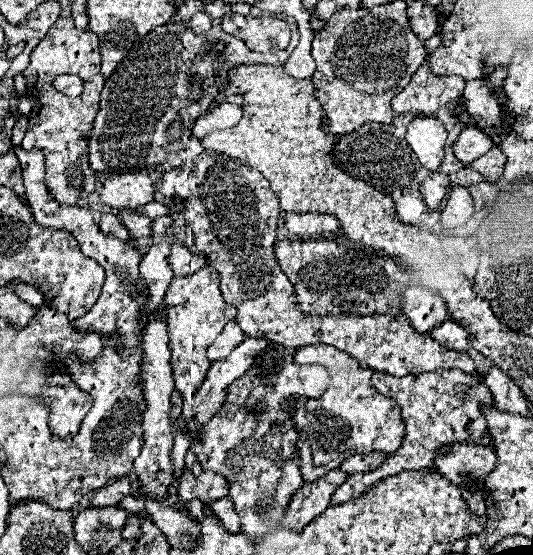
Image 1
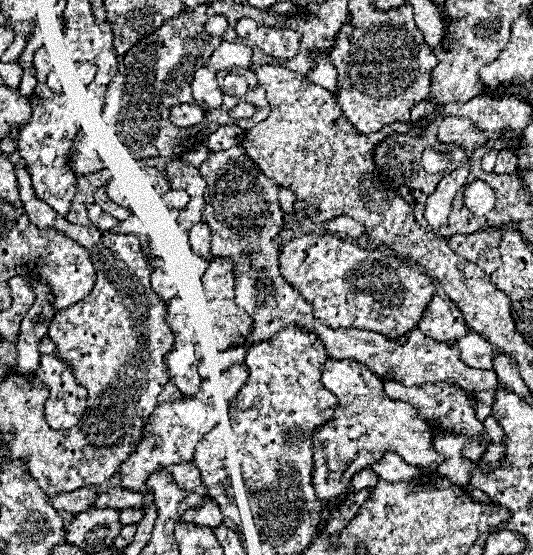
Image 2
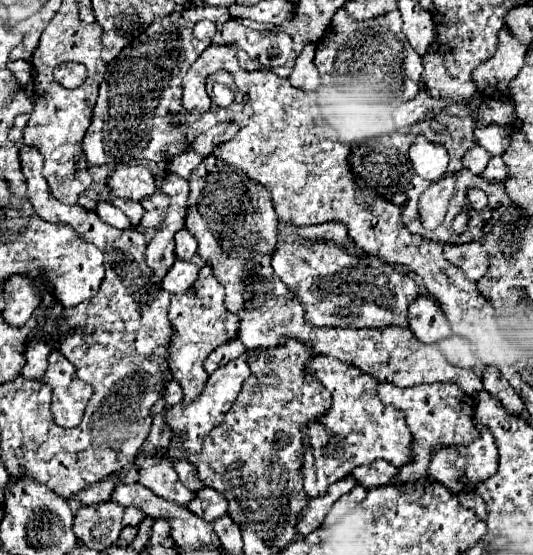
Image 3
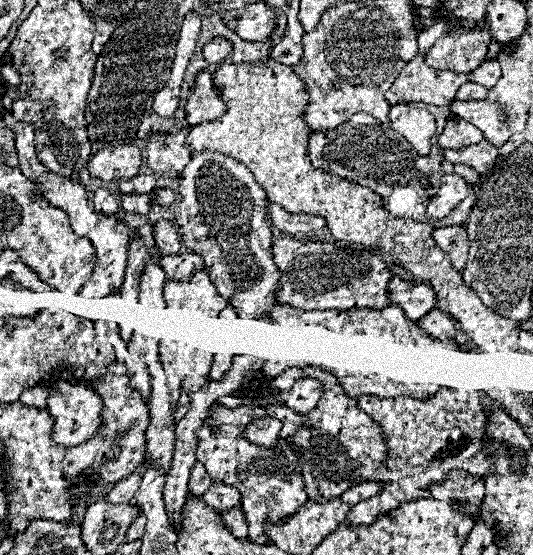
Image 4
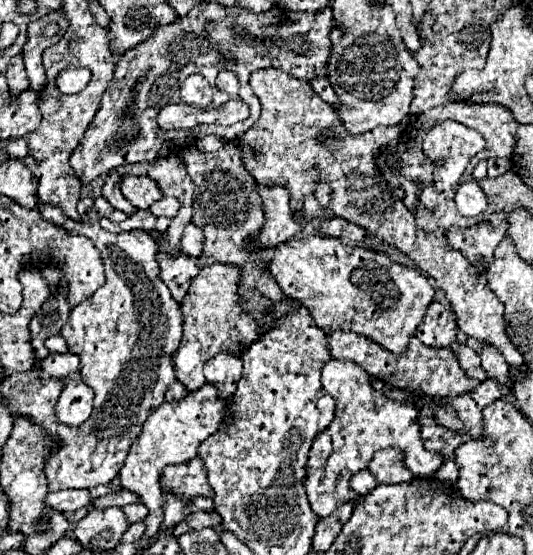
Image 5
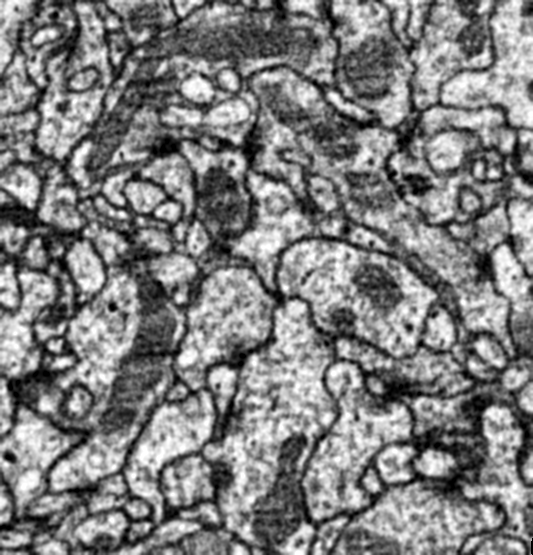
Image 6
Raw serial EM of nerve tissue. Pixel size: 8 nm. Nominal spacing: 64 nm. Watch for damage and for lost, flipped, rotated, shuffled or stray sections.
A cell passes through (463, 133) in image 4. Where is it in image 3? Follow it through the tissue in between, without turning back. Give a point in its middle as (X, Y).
(476, 160)

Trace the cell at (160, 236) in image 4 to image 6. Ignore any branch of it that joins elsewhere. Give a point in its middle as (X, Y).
(198, 241)

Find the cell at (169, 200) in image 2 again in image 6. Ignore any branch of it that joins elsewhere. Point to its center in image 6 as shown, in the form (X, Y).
(169, 211)

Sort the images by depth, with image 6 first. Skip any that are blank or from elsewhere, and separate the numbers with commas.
6, 5, 2, 3, 1, 4

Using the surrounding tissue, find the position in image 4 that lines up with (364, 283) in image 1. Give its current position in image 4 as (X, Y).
(357, 276)

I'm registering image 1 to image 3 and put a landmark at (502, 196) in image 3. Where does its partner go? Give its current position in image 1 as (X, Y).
(502, 185)

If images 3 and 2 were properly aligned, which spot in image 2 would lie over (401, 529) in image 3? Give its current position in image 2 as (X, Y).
(410, 526)

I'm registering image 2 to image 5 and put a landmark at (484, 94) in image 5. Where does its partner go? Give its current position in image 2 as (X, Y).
(499, 89)

